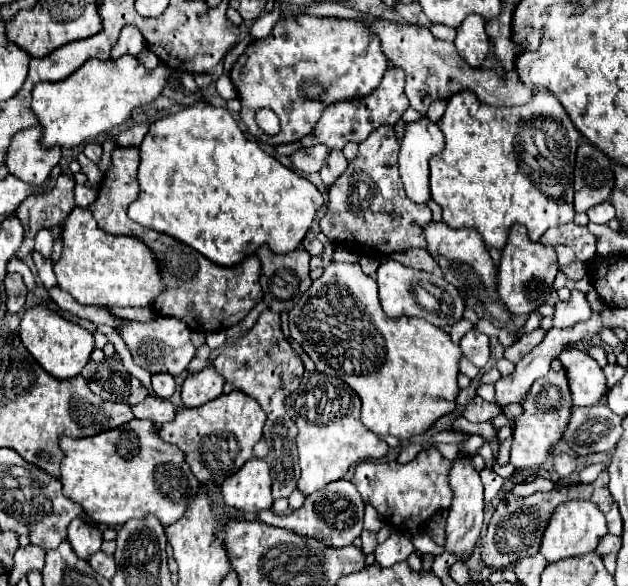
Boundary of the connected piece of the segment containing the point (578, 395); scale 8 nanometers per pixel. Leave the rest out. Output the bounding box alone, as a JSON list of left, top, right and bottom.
[558,348,606,406]

